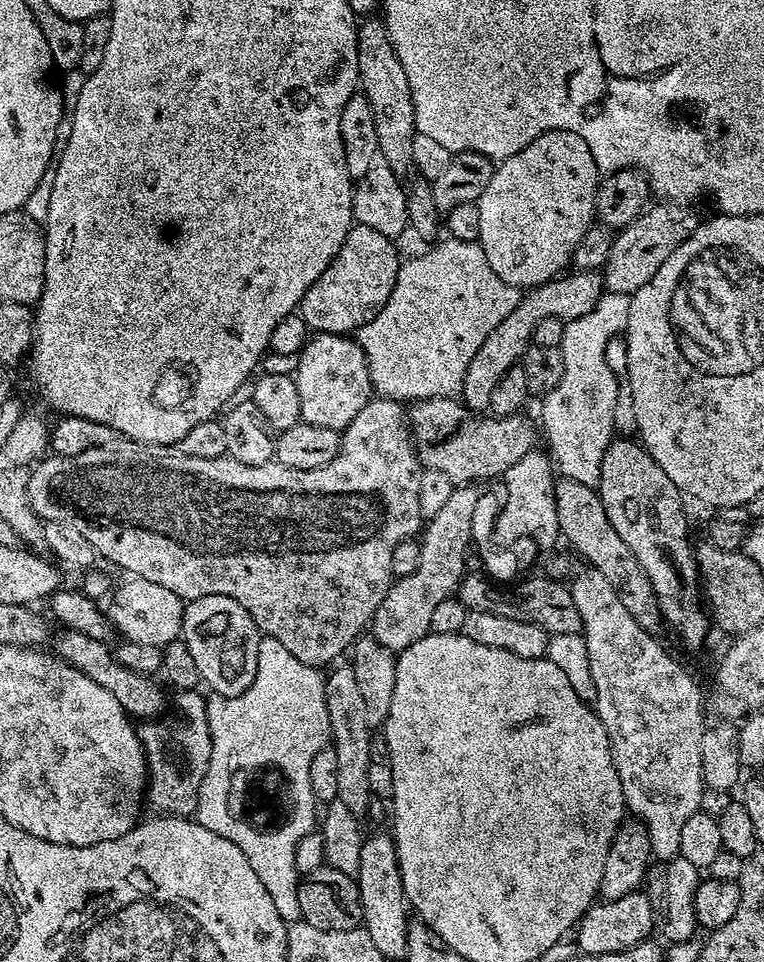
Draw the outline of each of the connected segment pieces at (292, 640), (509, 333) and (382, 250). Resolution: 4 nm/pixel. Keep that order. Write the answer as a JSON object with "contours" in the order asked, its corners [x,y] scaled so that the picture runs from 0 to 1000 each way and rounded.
{"contours":[[[[488,414],[469,435],[453,443],[445,454],[445,467],[425,486],[416,489],[385,489],[360,480],[343,484],[322,484],[296,473],[291,476],[249,476],[232,473],[230,478],[166,478],[162,474],[147,470],[152,468],[116,468],[103,474],[79,474],[64,477],[56,484],[48,485],[35,496],[37,524],[54,541],[76,544],[102,552],[118,563],[127,579],[143,582],[157,590],[164,590],[174,600],[191,602],[203,608],[225,613],[238,625],[258,624],[271,620],[295,620],[306,622],[322,638],[340,654],[346,661],[359,663],[390,684],[390,688],[403,690],[407,694],[423,695],[424,690],[433,691],[445,681],[454,679],[473,660],[486,650],[487,639],[495,634],[500,622],[505,622],[516,602],[510,593],[510,580],[518,569],[529,561],[538,561],[551,552],[552,537],[548,530],[548,499],[552,492],[550,477],[545,475],[545,463],[534,440],[534,430],[525,417],[504,414]]],[[[758,281],[745,282],[725,291],[705,295],[703,299],[690,300],[682,307],[678,318],[636,349],[636,353],[618,372],[615,380],[611,380],[609,393],[601,405],[607,423],[619,430],[628,430],[639,425],[641,410],[647,410],[652,397],[657,397],[664,387],[685,375],[686,366],[696,357],[699,339],[704,339],[704,335],[712,334],[713,331],[730,331],[740,335],[762,331],[764,326],[772,326],[783,318],[785,309],[792,302],[791,289],[784,282]]],[[[462,232],[437,272],[432,272],[416,293],[411,293],[411,297],[406,297],[393,312],[390,327],[398,332],[404,343],[438,349],[466,347],[496,326],[510,313],[526,273],[526,266],[518,263],[513,254],[517,253],[509,246],[495,243],[495,239]]]]}

